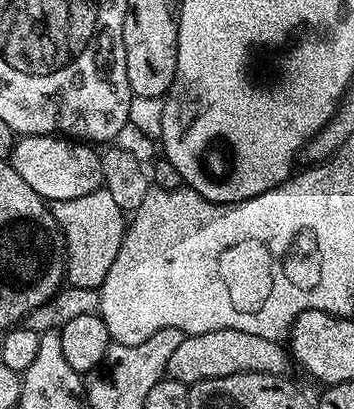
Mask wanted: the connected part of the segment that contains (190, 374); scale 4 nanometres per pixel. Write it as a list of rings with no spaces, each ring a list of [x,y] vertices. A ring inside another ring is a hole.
[[[221,329],[183,336],[180,347],[176,347],[176,351],[172,351],[172,359],[168,359],[166,377],[189,387],[197,381],[237,373],[263,373],[280,377],[289,374],[289,369],[292,369],[292,358],[285,344],[269,341],[260,335],[248,335],[248,331]]]

